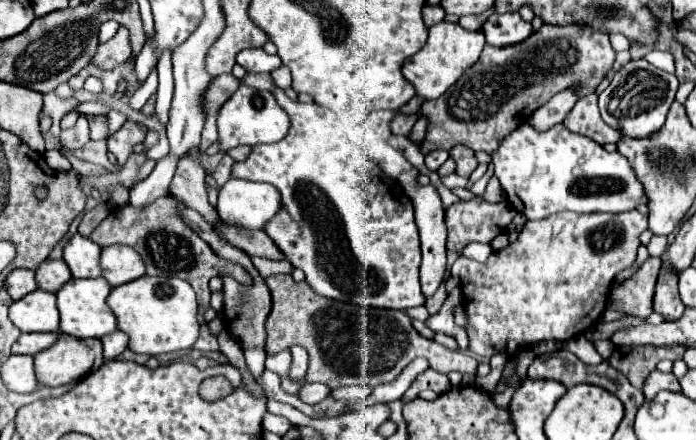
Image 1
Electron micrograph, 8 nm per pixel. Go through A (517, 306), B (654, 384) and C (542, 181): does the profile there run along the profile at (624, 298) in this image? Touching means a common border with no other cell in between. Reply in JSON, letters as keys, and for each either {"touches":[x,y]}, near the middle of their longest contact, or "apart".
{"A":{"touches":[608,296]},"B":"apart","C":"apart"}

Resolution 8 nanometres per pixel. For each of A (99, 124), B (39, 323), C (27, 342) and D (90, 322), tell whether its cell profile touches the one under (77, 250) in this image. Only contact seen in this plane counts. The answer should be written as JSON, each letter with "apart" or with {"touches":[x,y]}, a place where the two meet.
{"A":"apart","B":"apart","C":"apart","D":{"touches":[85,277]}}

